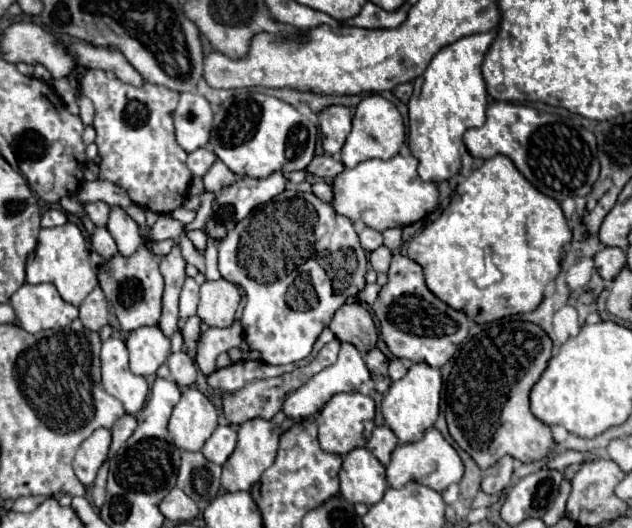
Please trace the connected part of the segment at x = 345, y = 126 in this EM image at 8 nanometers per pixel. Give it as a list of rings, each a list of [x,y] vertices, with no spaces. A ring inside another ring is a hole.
[[[334,105],[324,109],[322,113],[318,113],[318,123],[322,129],[322,147],[326,153],[334,155],[340,153],[348,133],[350,133],[350,111],[348,107],[342,105]]]

